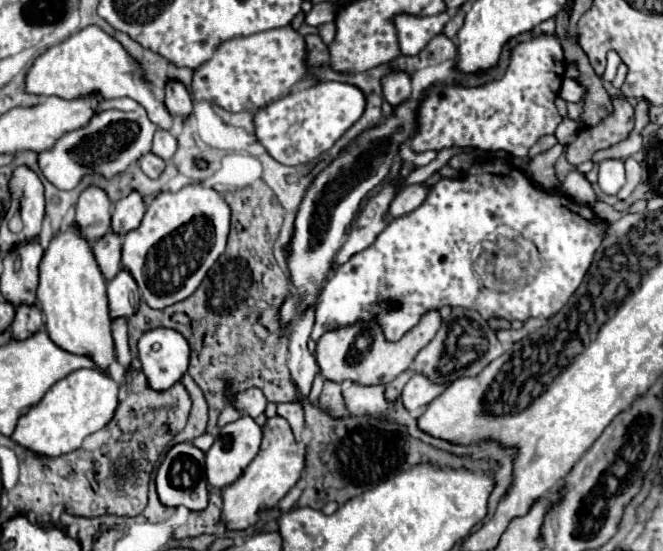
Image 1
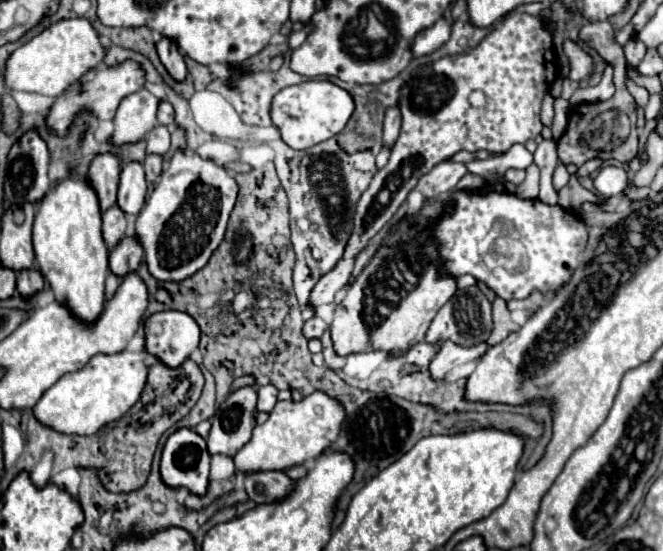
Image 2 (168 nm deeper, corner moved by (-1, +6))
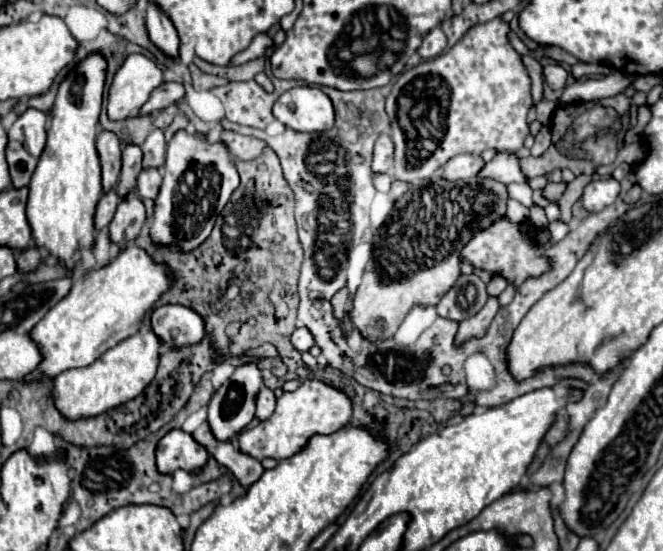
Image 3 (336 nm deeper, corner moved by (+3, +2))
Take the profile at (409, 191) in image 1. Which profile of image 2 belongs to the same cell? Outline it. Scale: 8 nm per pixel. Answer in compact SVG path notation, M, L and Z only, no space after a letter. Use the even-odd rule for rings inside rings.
M444 161L444 163L438 163L430 173L422 175L414 189L418 189L428 199L440 197L440 195L452 191L462 175L466 175L464 163Z

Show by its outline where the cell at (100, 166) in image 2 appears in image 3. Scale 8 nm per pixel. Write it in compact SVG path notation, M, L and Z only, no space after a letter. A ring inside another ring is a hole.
M100 127L96 145L102 163L102 187L112 189L118 181L120 167L122 167L122 141L116 137L116 133Z

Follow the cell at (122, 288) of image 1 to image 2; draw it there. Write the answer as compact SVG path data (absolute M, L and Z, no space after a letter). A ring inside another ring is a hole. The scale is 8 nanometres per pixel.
M134 237L122 239L110 253L110 271L118 277L136 271L140 263L142 263L142 247Z

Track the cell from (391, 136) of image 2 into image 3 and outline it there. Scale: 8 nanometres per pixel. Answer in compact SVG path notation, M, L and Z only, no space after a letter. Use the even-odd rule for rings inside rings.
M382 133L374 147L372 171L374 173L390 173L392 165L394 165L394 143L388 133Z

